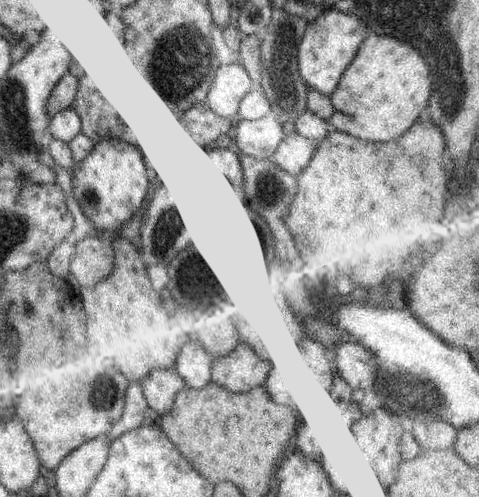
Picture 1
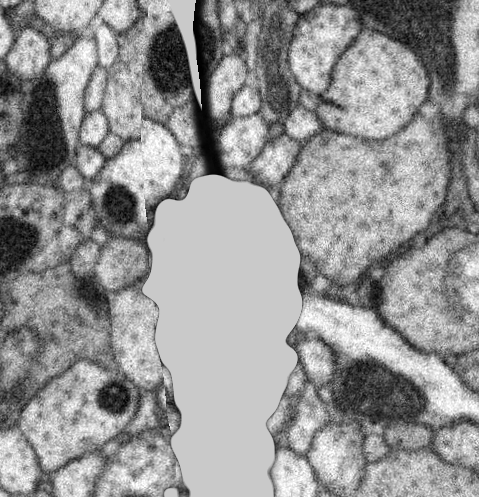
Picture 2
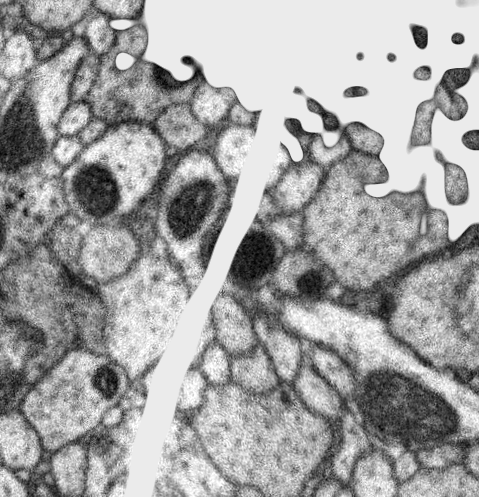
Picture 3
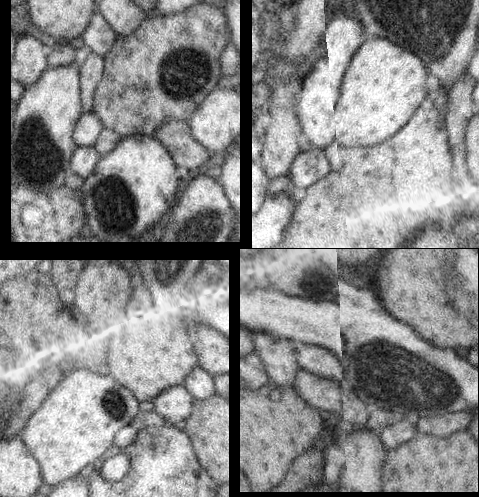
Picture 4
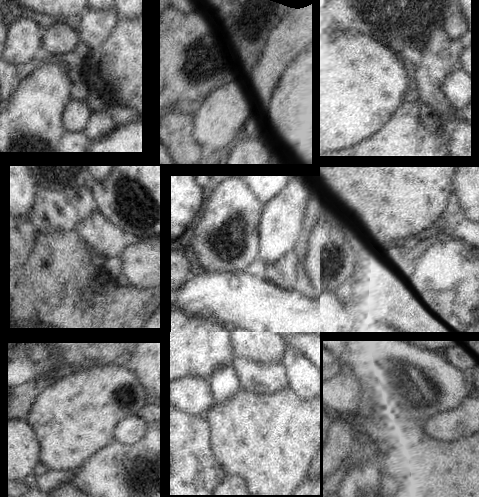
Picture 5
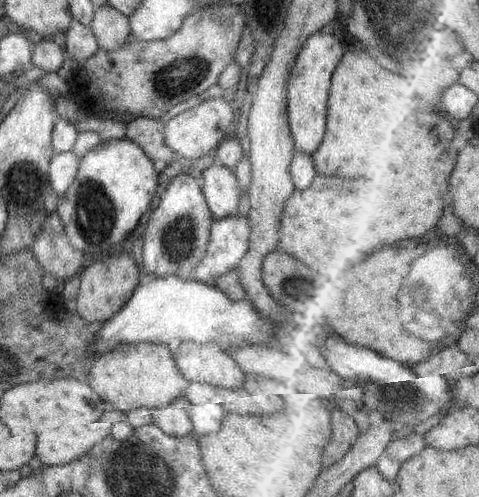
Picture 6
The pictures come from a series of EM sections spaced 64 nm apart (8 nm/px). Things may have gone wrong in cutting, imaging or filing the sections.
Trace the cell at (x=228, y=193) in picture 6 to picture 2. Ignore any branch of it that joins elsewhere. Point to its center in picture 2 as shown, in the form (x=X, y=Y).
(x=240, y=142)

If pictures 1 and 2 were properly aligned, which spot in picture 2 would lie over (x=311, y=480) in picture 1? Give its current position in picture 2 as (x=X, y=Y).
(x=295, y=464)

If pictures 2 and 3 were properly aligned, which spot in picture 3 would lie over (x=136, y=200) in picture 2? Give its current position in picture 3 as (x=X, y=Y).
(x=112, y=181)

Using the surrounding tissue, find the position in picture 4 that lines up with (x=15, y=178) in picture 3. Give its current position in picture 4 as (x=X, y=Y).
(x=36, y=187)

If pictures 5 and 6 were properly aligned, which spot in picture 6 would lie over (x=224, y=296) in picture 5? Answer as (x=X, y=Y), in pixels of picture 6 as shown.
(x=169, y=306)

